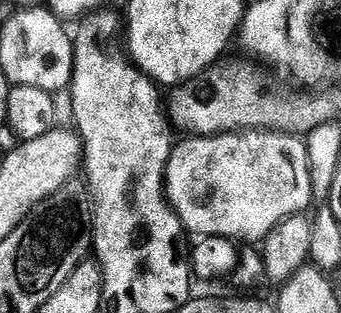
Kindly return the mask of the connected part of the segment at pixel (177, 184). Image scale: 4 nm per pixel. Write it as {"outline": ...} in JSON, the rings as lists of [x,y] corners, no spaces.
{"outline":[[[245,129],[235,133],[217,133],[214,137],[201,137],[199,135],[188,135],[175,144],[172,155],[169,158],[164,183],[168,194],[168,204],[176,210],[180,217],[180,222],[184,224],[185,230],[189,234],[197,233],[197,238],[226,237],[235,239],[237,242],[250,241],[246,243],[260,243],[268,236],[278,223],[282,223],[291,217],[299,217],[309,212],[308,208],[313,208],[310,175],[310,159],[308,158],[307,143],[303,136],[295,133],[278,133],[275,131],[265,131],[262,129]]]}

